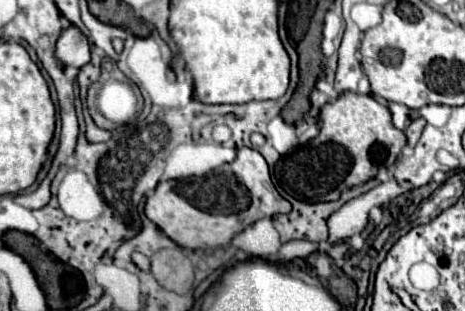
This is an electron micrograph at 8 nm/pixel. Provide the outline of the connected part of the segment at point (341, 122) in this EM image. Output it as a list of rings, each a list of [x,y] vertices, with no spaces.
[[[342,92],[320,110],[320,134],[286,154],[276,176],[280,188],[300,202],[330,202],[340,198],[342,184],[364,184],[374,178],[382,166],[392,166],[404,146],[406,134],[394,128],[390,110],[384,104],[372,96]]]

